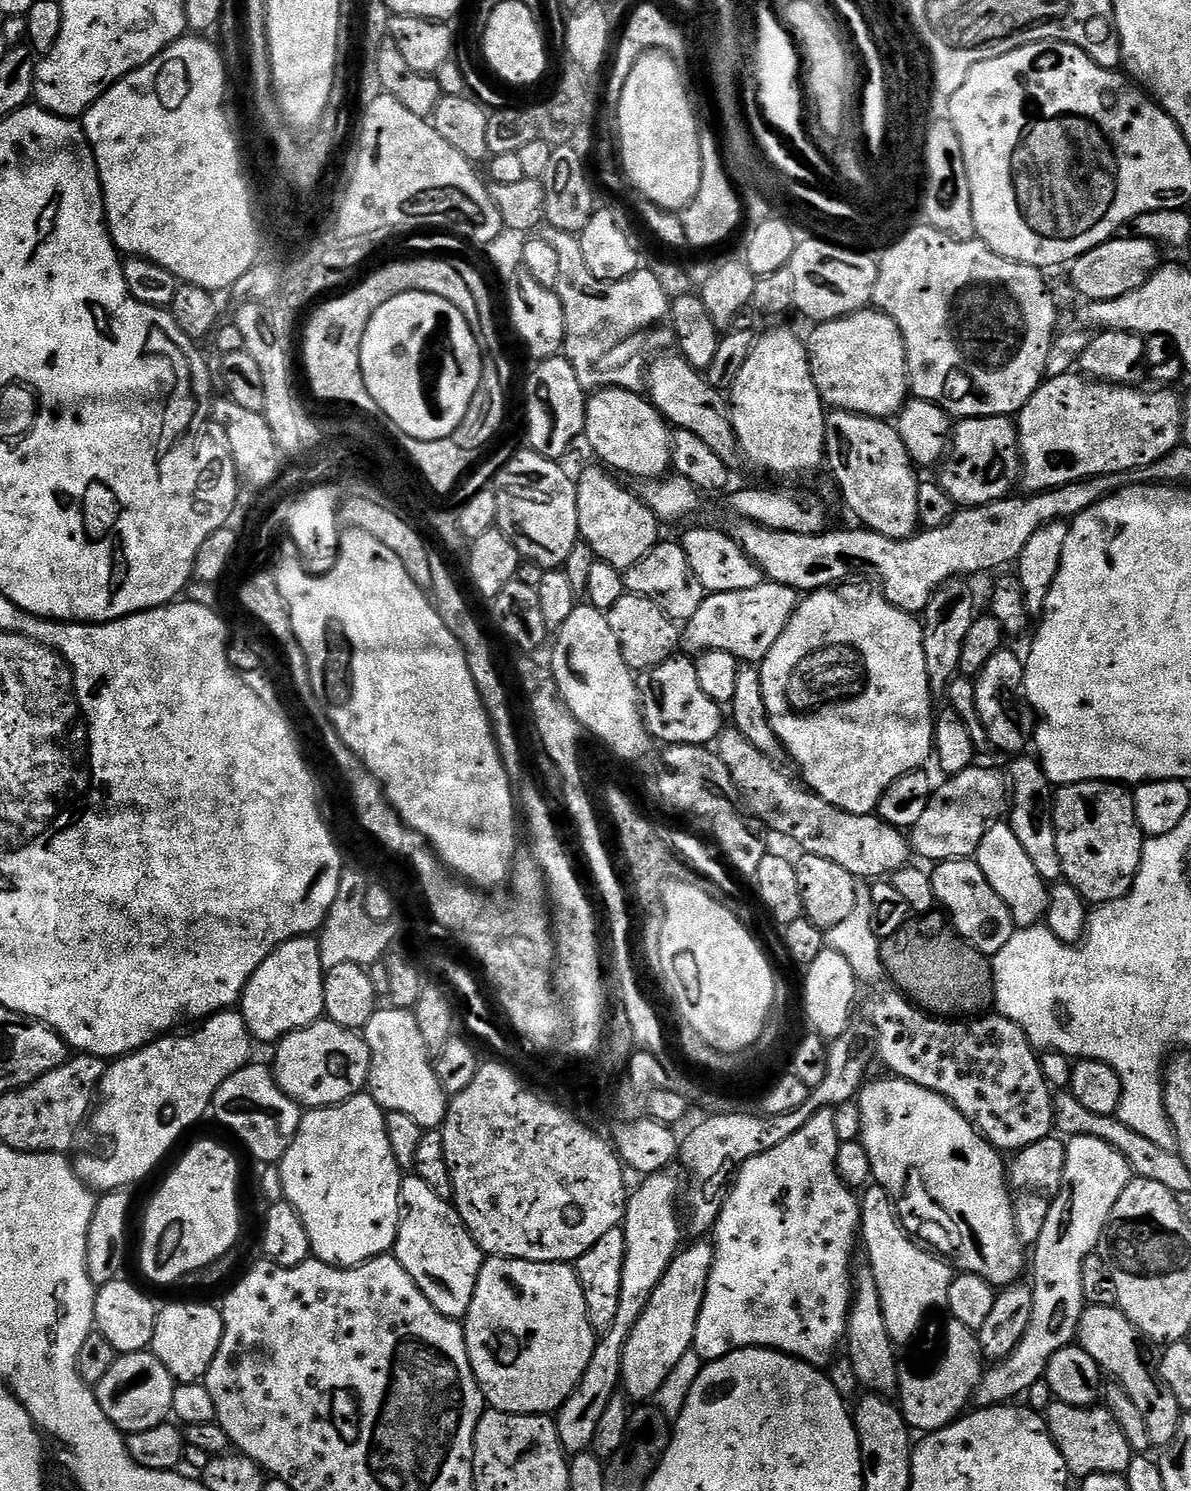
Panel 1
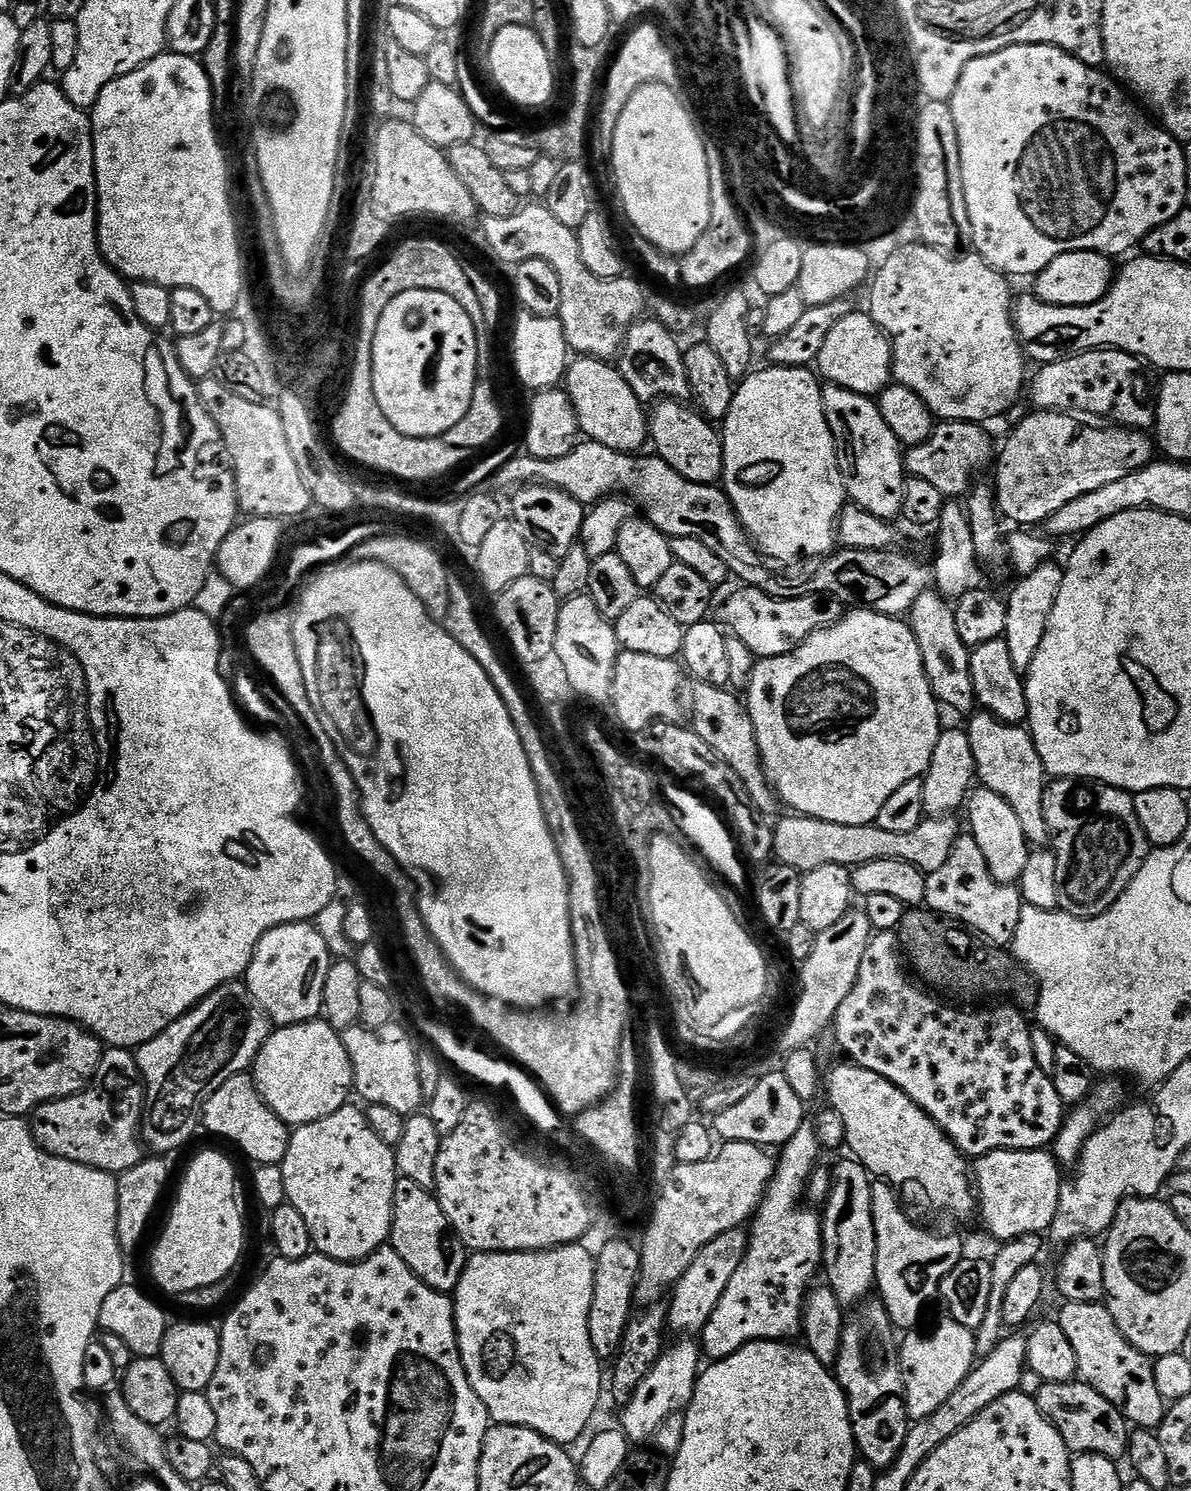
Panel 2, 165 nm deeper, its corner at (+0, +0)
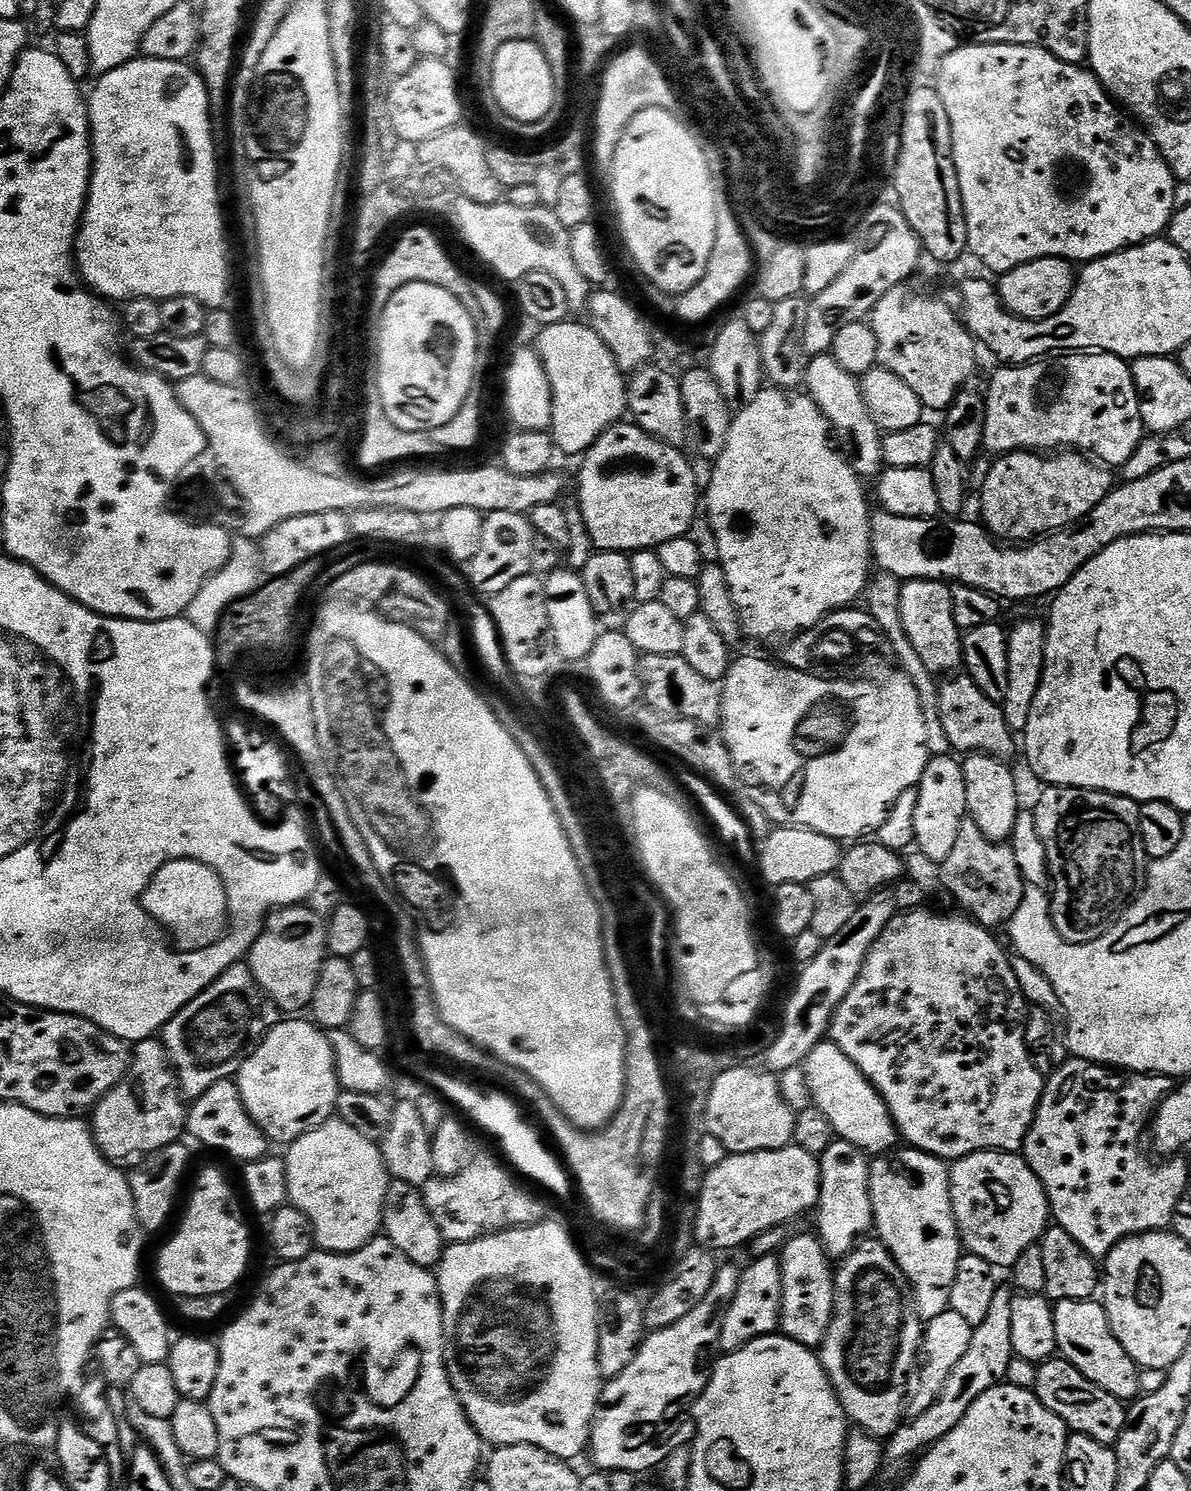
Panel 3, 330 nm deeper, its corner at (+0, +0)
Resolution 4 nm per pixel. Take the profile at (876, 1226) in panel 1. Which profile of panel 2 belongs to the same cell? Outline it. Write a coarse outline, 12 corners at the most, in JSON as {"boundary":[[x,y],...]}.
{"boundary":[[872,1185],[876,1288],[897,1329],[912,1327],[965,1259]]}

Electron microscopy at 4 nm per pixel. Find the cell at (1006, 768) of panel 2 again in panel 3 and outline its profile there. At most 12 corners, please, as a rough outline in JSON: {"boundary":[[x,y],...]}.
{"boundary":[[966,674],[937,690],[952,750],[1018,752],[1004,709]]}

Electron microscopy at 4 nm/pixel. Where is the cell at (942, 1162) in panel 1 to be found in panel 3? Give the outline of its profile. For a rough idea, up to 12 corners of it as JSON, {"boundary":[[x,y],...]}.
{"boundary":[[823,1042],[805,1058],[813,1105],[839,1139],[888,1154],[898,1133],[878,1090]]}

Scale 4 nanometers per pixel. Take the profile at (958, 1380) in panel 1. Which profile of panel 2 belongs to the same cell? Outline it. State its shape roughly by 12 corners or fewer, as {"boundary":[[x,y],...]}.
{"boundary":[[948,1318],[903,1337],[909,1421],[925,1420],[972,1373],[976,1333]]}

